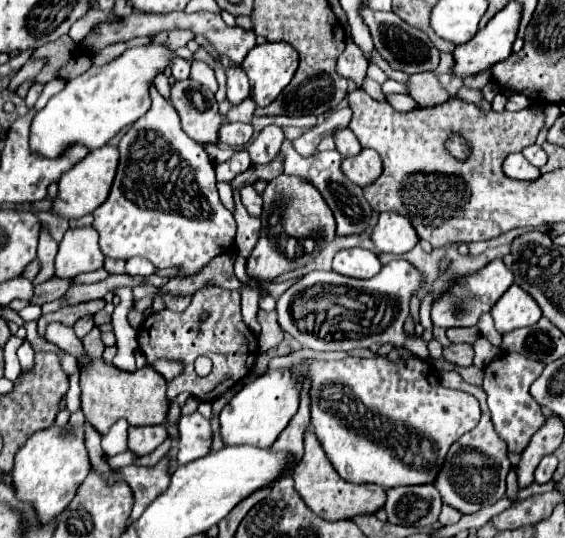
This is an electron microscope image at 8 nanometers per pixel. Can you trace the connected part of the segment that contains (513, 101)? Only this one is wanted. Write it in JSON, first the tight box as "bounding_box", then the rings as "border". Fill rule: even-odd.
{"bounding_box":[506,94,531,112],"border":[[[514,94],[508,98],[506,104],[506,110],[511,112],[516,112],[528,107],[531,104],[529,98],[522,96],[522,94]]]}

